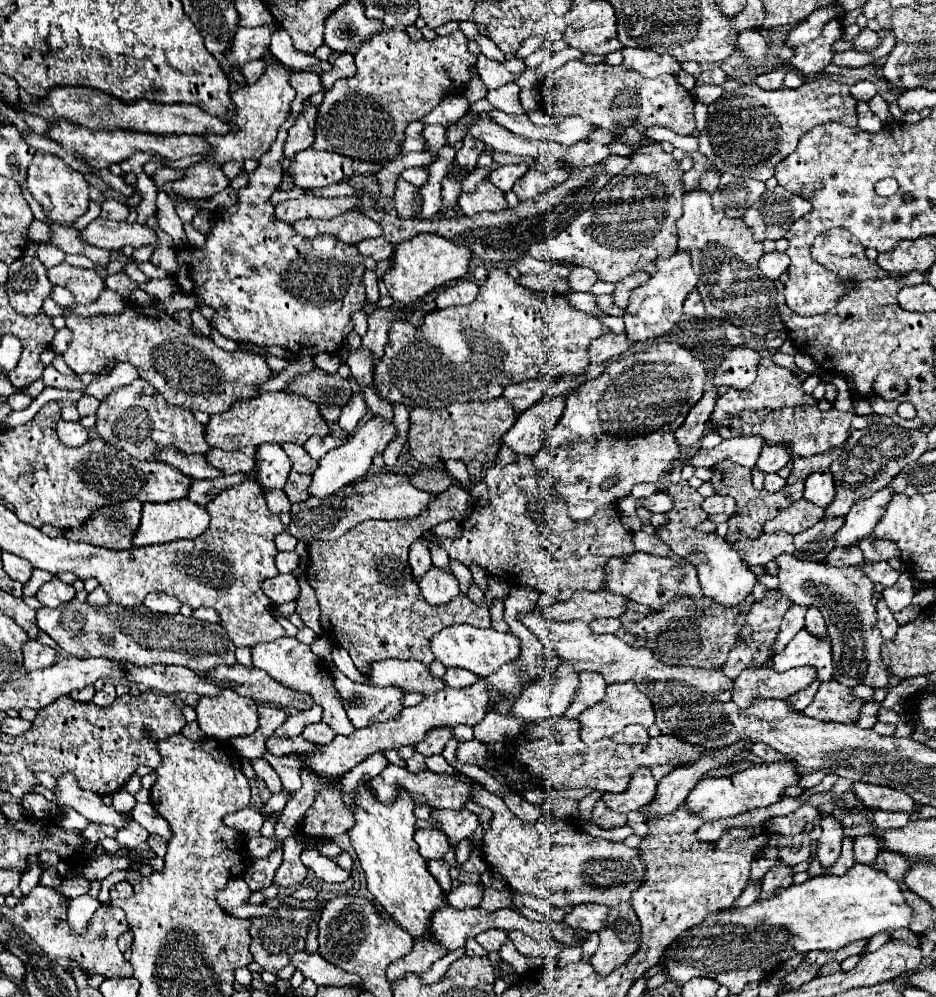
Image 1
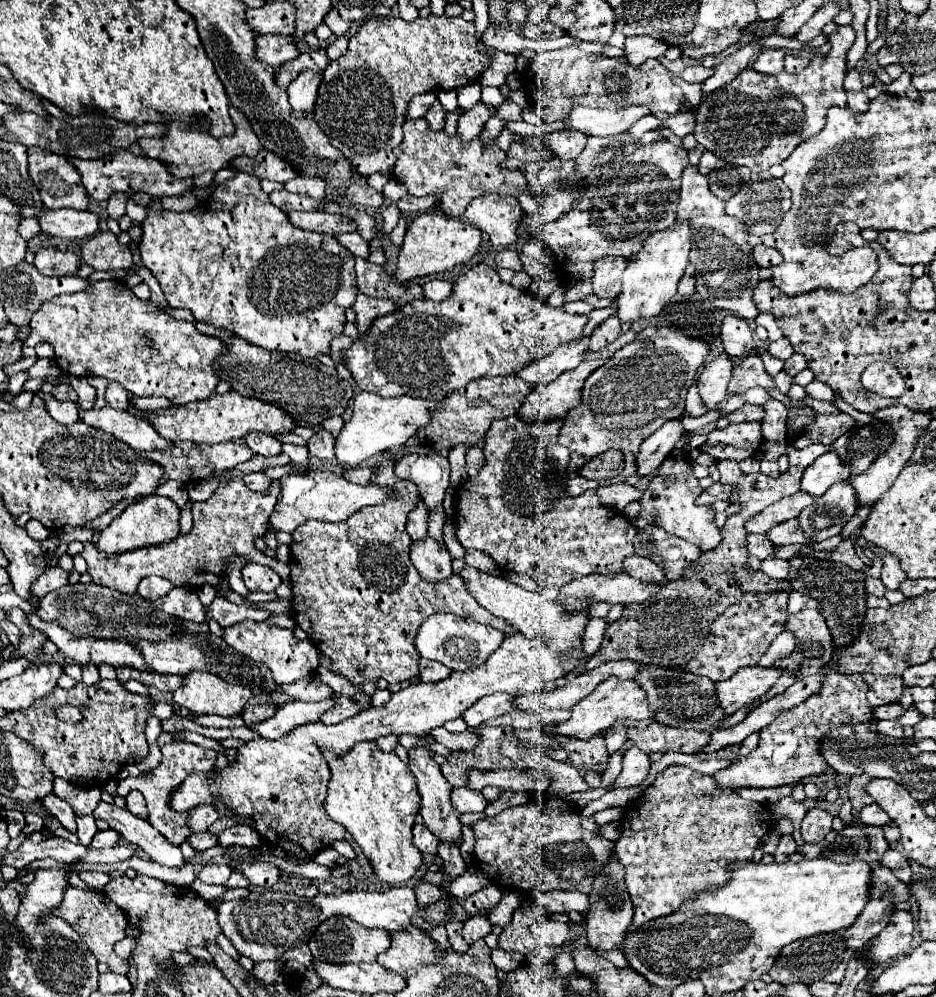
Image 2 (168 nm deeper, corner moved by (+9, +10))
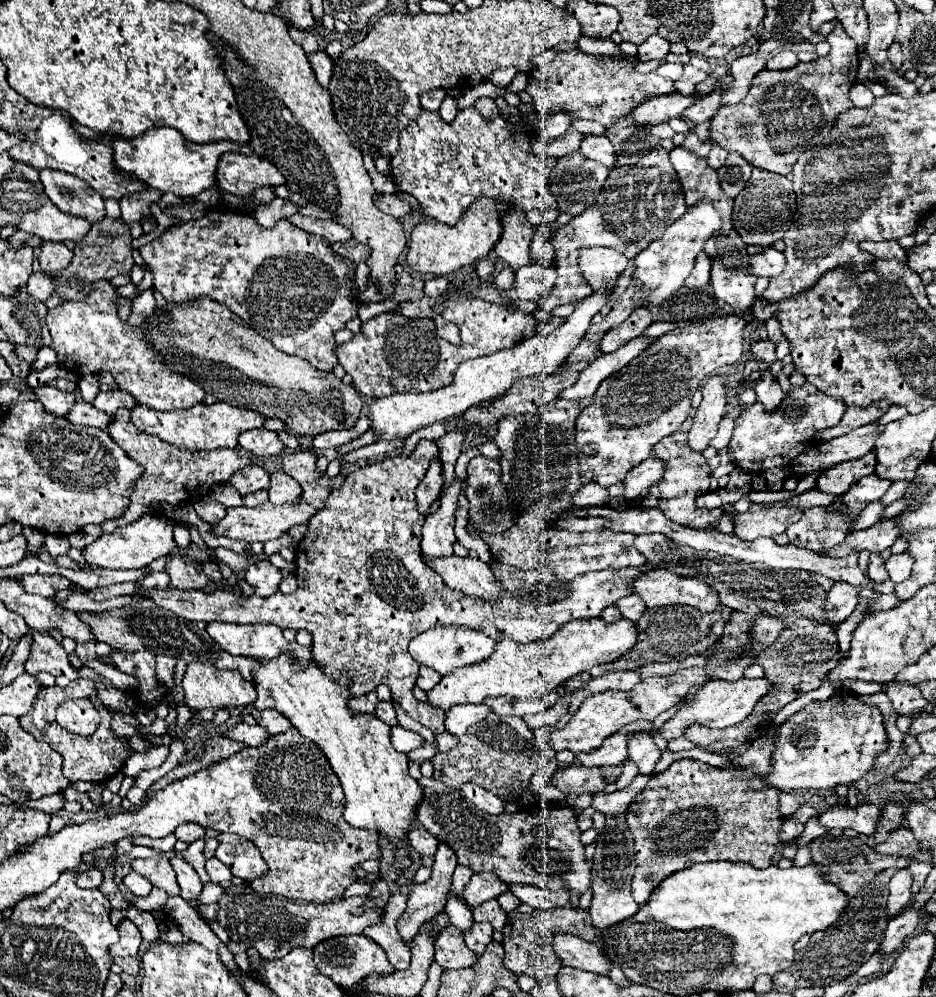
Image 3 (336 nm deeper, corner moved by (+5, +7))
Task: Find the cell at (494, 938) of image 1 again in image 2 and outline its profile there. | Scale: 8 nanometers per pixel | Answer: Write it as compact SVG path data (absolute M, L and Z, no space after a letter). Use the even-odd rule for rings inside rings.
M475 915L475 917L471 917L465 923L465 927L463 927L463 939L467 943L471 943L475 939L483 939L485 935L491 933L491 929L493 929L493 925L489 923L489 919L485 915Z

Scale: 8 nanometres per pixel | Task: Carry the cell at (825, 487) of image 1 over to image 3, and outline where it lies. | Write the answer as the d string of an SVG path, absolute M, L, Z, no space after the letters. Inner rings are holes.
M869 452L863 458L841 462L841 464L835 464L833 468L825 470L817 478L817 488L821 492L841 496L843 492L847 492L851 488L851 484L855 484L855 480L869 476L873 472L875 472L875 452Z

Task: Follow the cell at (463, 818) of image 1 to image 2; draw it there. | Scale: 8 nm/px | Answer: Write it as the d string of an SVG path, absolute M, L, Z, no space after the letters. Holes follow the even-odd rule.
M455 787L451 791L451 803L455 805L457 813L479 813L485 811L487 807L487 801L479 791L471 791L463 787Z

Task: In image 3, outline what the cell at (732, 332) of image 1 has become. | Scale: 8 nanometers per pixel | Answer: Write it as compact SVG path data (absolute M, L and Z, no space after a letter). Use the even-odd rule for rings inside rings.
M763 340L763 342L753 344L753 346L751 346L751 352L753 352L759 360L763 360L763 362L767 362L767 364L773 364L773 362L777 360L775 348L777 348L777 344L773 344L771 340Z

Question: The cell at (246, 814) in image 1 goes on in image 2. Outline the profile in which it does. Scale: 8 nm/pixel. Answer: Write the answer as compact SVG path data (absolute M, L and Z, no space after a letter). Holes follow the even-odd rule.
M201 805L191 811L189 825L195 833L201 833L201 831L207 831L207 827L211 827L217 819L219 819L219 811L215 805Z

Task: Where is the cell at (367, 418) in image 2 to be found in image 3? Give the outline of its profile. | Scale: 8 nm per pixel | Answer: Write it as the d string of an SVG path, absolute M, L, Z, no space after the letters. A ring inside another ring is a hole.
M607 288L593 290L593 294L587 296L557 330L553 330L551 334L545 334L545 336L537 334L527 340L521 340L519 344L515 344L509 350L499 350L499 352L483 356L483 358L473 358L473 360L461 362L459 368L455 370L455 380L449 386L443 386L433 392L425 392L425 394L403 392L403 394L393 394L387 398L373 400L373 404L369 406L369 412L367 412L367 416L371 418L371 428L377 432L377 436L381 440L395 440L399 436L407 438L413 432L417 432L419 428L425 428L437 420L449 420L453 416L461 416L467 408L501 396L507 388L511 388L511 384L515 380L519 380L523 376L553 374L565 362L565 358L579 346L579 342L583 340L583 336L589 330L591 318L607 304L607 300L609 300Z

